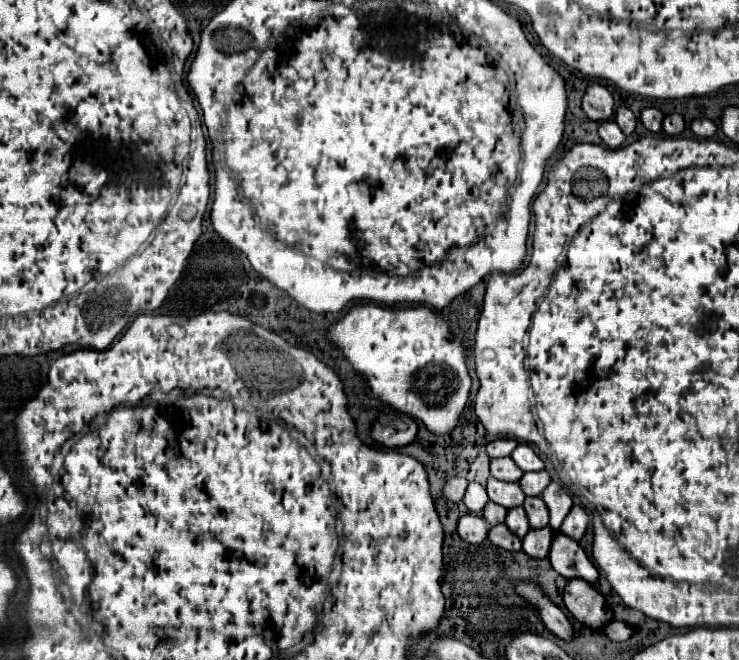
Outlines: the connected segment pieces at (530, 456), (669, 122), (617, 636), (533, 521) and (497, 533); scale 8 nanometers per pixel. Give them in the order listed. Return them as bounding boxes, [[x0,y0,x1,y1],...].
[[512,444,544,472],[662,114,684,136],[600,620,632,642],[524,496,548,528],[488,524,522,550]]

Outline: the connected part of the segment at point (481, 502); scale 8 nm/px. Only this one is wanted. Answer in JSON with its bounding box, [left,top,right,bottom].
[464,482,488,512]

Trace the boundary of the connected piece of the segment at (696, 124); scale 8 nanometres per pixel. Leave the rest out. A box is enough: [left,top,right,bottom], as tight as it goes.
[692,118,716,138]

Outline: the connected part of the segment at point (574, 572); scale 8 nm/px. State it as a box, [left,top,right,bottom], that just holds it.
[548,530,598,584]

